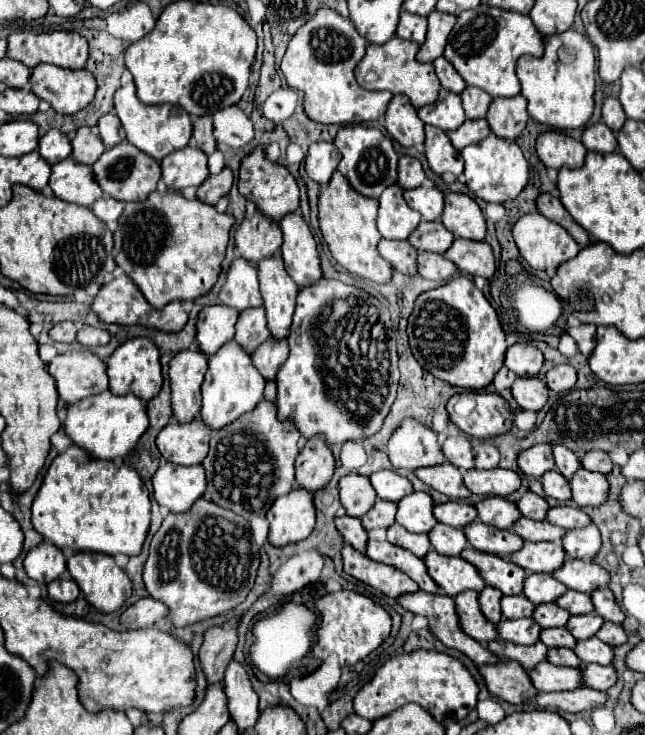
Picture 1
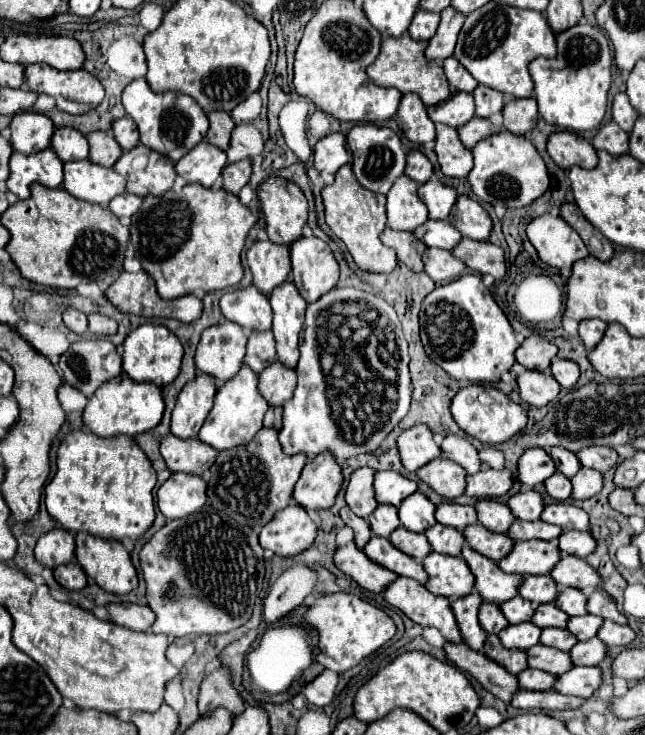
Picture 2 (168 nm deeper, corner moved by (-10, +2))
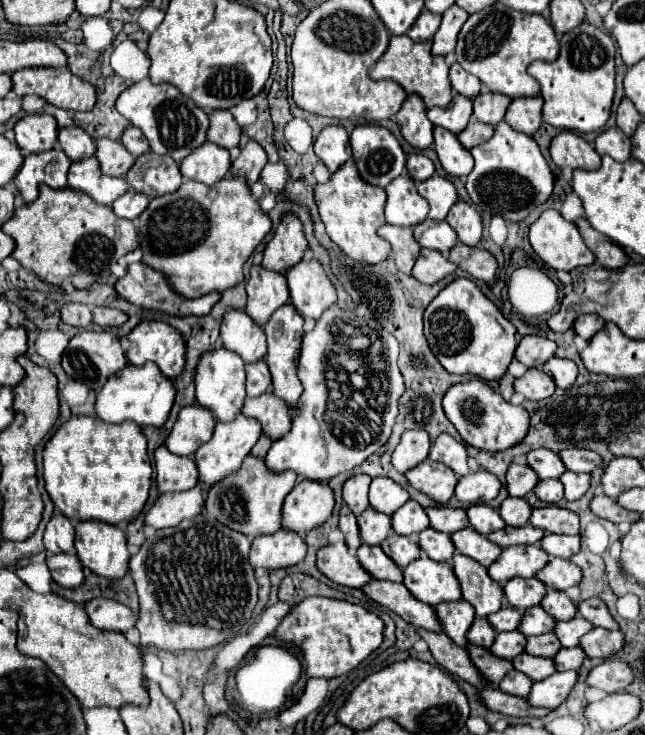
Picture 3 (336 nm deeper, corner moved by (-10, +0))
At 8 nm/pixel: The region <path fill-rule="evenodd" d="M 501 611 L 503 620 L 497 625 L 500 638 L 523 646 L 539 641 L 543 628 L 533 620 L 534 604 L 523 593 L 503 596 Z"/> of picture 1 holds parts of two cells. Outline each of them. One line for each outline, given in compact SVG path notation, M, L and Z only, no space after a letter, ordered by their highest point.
M523 593L501 598L501 611L503 619L518 619L532 617L534 604L523 596Z
M532 617L518 619L503 619L498 623L499 637L507 642L523 646L531 646L539 641L540 625Z

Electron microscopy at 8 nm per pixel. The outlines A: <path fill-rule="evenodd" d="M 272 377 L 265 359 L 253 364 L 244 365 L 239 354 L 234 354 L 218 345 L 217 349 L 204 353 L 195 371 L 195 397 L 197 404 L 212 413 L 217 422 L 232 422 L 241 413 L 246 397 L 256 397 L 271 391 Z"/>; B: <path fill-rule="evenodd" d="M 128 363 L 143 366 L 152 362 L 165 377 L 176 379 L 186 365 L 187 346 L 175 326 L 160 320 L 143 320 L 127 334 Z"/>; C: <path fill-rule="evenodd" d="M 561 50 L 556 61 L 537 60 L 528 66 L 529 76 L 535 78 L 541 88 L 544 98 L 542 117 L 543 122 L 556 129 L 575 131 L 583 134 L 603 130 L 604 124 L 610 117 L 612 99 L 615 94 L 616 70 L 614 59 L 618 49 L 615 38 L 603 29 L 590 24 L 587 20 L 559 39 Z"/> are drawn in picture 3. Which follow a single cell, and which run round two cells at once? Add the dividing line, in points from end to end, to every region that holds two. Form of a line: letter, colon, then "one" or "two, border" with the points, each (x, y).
A: two, border (245, 365), (244, 387), (247, 396)
B: one
C: one

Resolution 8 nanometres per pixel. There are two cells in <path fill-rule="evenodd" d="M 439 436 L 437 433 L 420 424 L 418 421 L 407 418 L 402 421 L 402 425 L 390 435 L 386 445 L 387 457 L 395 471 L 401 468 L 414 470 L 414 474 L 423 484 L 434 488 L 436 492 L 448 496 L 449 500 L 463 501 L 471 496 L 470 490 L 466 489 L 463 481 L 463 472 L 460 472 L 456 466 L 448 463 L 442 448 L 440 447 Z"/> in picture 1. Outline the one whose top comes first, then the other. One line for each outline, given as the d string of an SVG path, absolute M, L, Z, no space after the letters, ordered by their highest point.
M407 418L390 435L386 451L395 471L401 468L416 471L447 462L440 446L434 430Z
M448 461L436 466L417 468L414 474L423 484L448 496L449 500L463 501L471 496L464 484L463 472Z

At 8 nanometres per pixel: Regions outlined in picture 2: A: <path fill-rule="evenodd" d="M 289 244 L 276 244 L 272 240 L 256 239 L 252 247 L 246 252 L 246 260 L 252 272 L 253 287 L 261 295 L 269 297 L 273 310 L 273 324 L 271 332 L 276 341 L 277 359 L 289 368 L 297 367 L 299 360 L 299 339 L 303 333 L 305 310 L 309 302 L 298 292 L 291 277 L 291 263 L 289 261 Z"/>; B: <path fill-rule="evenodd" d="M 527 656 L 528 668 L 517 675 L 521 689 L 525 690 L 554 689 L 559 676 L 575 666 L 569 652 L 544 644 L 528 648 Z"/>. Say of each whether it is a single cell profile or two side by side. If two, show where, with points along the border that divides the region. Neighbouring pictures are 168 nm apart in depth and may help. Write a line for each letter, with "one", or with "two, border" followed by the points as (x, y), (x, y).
A: two, border (289, 279), (285, 279), (269, 296)
B: two, border (528, 667), (549, 671), (558, 676)

